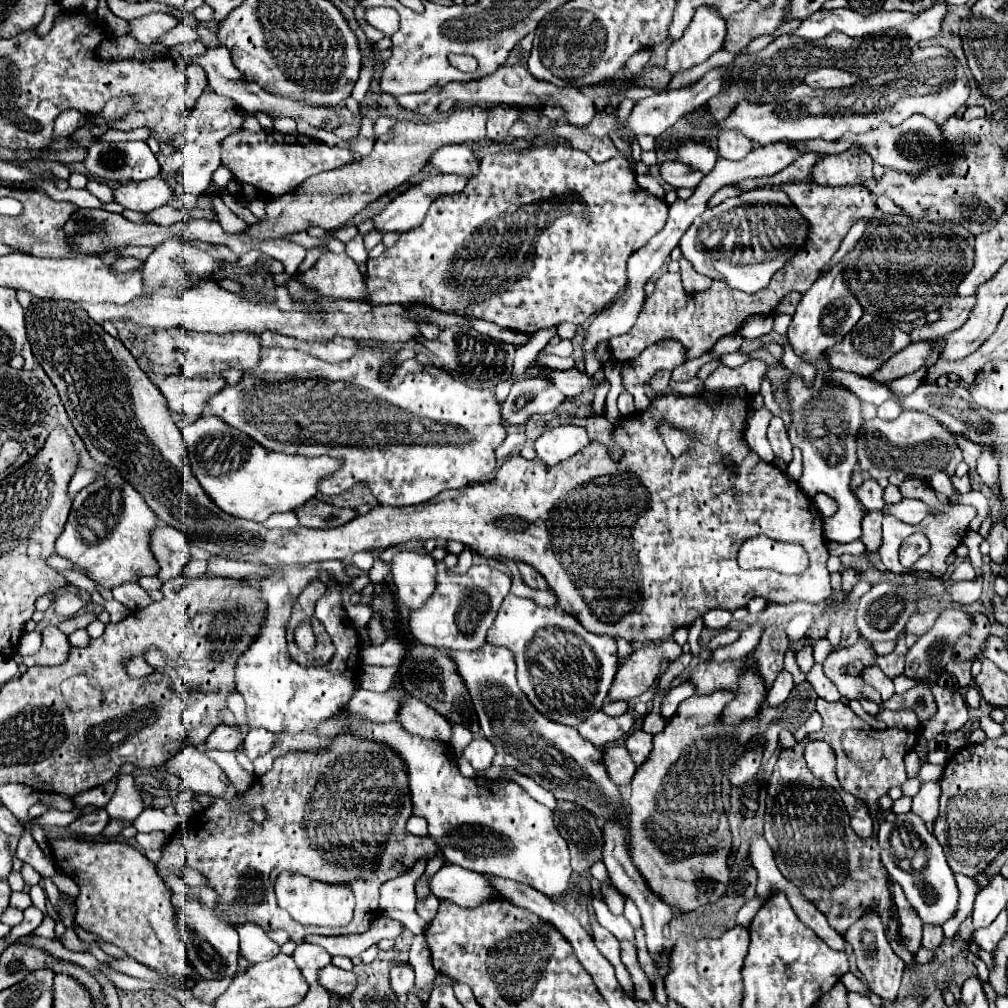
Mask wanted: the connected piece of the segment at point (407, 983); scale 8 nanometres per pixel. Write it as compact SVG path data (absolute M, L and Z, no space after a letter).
M393 967L389 971L389 983L395 995L409 993L409 989L413 987L413 981L415 981L415 973L409 967Z

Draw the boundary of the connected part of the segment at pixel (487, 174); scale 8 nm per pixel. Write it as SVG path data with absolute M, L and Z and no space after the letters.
M547 143L543 147L525 151L523 155L509 153L501 149L499 145L481 147L475 153L483 153L483 165L477 177L469 181L469 185L455 195L439 197L429 207L423 223L419 227L409 229L401 235L401 239L383 251L381 257L367 261L367 289L369 289L369 301L371 303L429 303L437 311L449 311L449 313L467 313L481 317L485 321L491 321L503 329L519 331L525 335L533 335L539 329L547 329L559 323L573 323L581 325L591 315L601 311L617 293L621 293L627 287L627 259L639 251L653 235L657 235L667 221L669 205L665 199L659 199L647 191L643 191L635 181L635 171L631 169L629 161L625 159L609 159L605 163L595 163L587 153L573 149L569 143Z

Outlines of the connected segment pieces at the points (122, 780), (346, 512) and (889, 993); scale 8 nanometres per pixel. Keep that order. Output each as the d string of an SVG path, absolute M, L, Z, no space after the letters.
M125 773L119 777L117 791L105 809L113 819L135 821L139 817L139 813L145 809L145 805L143 805L143 797L137 789L133 773Z
M309 499L303 507L295 509L295 515L297 515L301 527L333 529L333 527L341 527L347 521L355 519L357 511L355 509L341 509L341 507L327 505L317 499Z
M865 913L863 917L859 917L847 931L845 931L845 939L847 943L853 945L855 955L857 955L857 967L863 973L863 977L869 981L871 991L877 993L883 999L895 999L899 993L899 983L901 983L901 975L905 969L903 959L891 949L883 919L877 913Z

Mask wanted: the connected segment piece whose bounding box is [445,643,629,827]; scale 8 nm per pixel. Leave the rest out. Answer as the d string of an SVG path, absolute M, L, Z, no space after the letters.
M485 643L477 651L445 649L445 653L453 659L457 673L469 689L483 735L497 749L493 765L489 765L483 773L485 779L499 779L503 769L515 769L517 773L543 785L555 795L555 799L577 801L577 805L589 809L597 817L599 827L603 827L609 819L621 815L629 817L627 801L605 773L605 765L601 765L599 747L585 741L575 727L555 723L533 709L531 701L517 685L515 657L509 649Z

